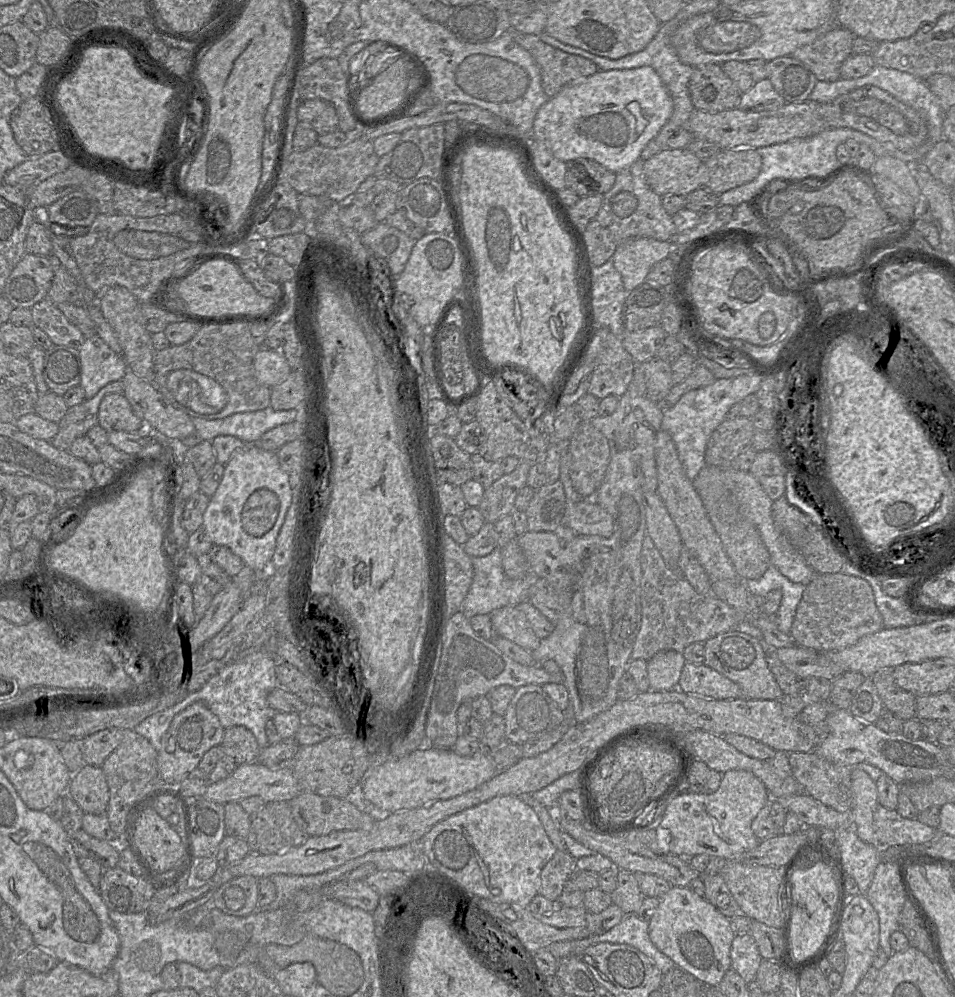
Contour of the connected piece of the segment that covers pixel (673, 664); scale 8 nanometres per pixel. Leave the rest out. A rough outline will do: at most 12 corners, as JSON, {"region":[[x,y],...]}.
{"region":[[674,650],[647,661],[650,690],[678,687],[686,660]]}

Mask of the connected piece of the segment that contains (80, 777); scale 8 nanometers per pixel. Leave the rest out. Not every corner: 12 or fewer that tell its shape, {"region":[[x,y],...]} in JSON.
{"region":[[85,764],[66,794],[84,813],[106,813],[109,788],[102,768]]}

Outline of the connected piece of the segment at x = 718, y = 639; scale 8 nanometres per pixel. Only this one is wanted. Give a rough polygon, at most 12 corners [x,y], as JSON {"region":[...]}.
{"region":[[732,630],[704,642],[704,664],[740,698],[782,700],[763,637]]}

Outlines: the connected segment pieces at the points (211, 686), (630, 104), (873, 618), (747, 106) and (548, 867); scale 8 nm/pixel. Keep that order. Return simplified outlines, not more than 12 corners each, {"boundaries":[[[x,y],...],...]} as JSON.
{"boundaries":[[[249,650],[133,729],[155,750],[173,717],[203,702],[224,728],[268,746],[277,659]],[[652,67],[599,70],[541,106],[530,140],[617,173],[673,99]],[[837,572],[806,585],[789,634],[842,650],[883,628],[870,584]],[[768,78],[742,93],[738,108],[761,112],[787,102]],[[567,850],[541,871],[539,894],[557,902],[575,871]]]}

